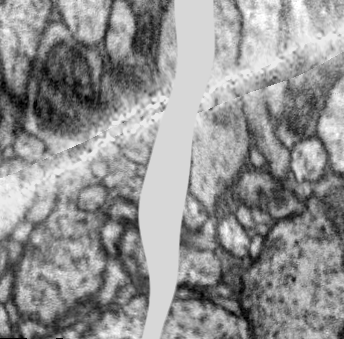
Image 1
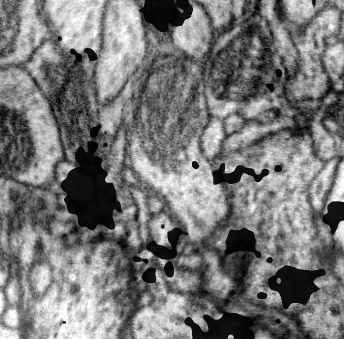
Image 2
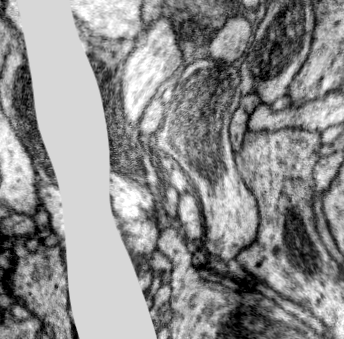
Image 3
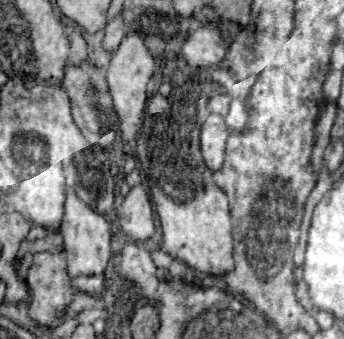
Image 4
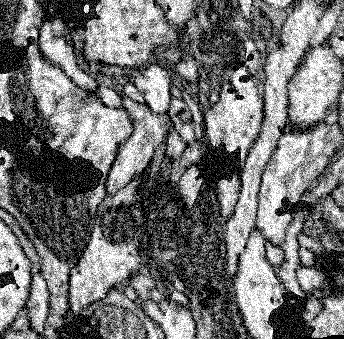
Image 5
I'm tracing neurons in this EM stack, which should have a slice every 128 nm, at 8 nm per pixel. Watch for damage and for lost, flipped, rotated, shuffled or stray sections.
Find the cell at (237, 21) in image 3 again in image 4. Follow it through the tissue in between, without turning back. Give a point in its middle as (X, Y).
(203, 47)

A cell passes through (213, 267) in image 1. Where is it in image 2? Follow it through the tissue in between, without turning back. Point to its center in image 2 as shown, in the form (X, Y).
(192, 262)

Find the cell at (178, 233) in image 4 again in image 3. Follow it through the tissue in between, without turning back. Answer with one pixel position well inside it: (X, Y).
(195, 124)

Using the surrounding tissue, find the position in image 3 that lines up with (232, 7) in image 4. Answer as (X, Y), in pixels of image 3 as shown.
(259, 11)

